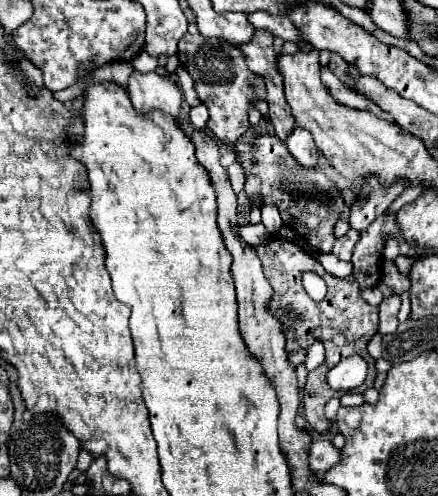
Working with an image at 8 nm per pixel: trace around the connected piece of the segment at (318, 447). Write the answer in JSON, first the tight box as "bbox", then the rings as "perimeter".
{"bbox":[310,439,340,477],"perimeter":[[[318,439],[318,441],[312,443],[312,447],[310,447],[310,467],[316,475],[324,477],[324,473],[328,469],[338,465],[338,461],[340,461],[340,449],[336,449],[330,441]]]}

